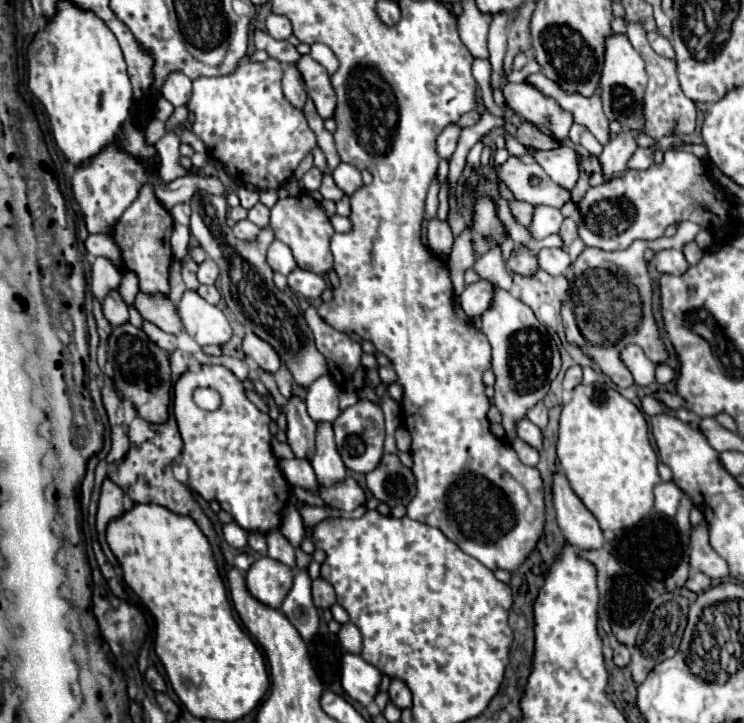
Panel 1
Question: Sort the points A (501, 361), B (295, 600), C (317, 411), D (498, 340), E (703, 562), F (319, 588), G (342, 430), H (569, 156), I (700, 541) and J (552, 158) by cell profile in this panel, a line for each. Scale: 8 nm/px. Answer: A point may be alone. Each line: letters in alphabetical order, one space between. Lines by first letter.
A D
B
C
E I
F
G
H J

